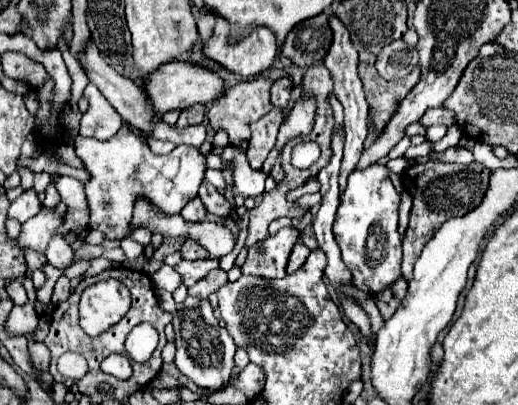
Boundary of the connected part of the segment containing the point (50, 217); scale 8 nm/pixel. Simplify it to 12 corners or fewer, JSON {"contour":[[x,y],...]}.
{"contour":[[41,208],[21,226],[21,250],[45,252],[65,214]]}

